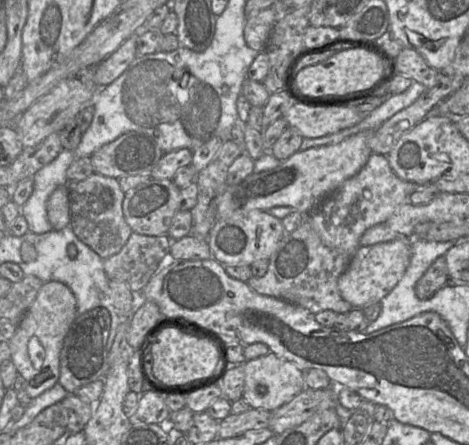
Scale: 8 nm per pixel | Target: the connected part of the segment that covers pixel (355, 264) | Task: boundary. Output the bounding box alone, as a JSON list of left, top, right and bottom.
[337,237,410,309]

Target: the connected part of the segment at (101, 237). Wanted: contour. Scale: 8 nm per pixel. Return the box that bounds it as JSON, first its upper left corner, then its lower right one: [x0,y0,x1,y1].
[67,173,133,259]

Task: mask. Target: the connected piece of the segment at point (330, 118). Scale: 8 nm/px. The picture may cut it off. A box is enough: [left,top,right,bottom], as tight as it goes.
[283,102,364,138]

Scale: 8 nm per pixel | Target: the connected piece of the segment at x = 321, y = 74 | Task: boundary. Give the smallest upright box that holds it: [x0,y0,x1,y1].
[292,48,383,95]

